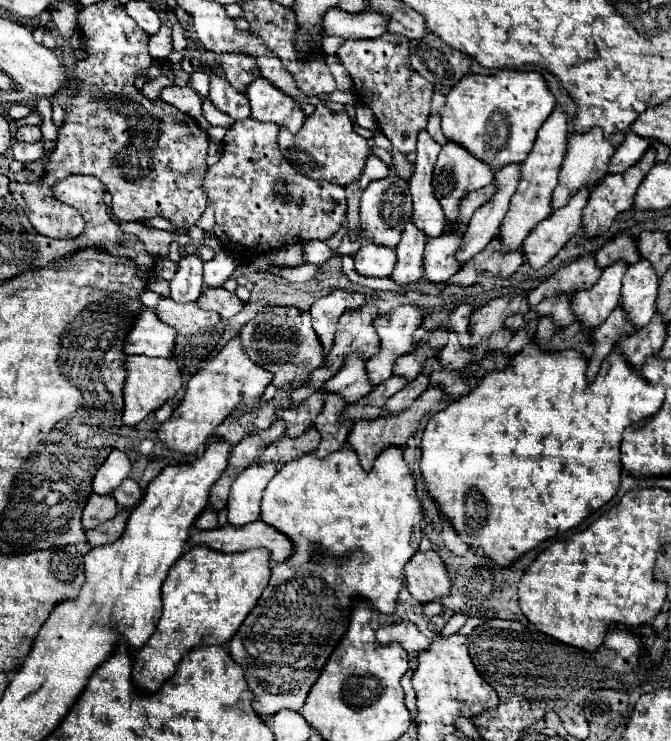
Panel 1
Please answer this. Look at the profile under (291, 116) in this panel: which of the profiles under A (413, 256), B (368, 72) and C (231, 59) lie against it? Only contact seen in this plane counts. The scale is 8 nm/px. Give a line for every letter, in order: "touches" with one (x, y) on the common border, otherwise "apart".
A: apart
B: apart
C: touches (251, 83)

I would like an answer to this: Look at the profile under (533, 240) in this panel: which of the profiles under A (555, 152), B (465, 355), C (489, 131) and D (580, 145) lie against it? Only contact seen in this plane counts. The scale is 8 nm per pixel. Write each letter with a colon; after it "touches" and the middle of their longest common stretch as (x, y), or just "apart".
A: touches (535, 226)
B: apart
C: apart
D: touches (573, 195)

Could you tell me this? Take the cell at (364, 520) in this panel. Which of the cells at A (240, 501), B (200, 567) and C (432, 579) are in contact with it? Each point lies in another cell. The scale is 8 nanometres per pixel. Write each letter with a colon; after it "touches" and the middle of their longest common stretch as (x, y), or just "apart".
A: touches (264, 489)
B: touches (254, 605)
C: touches (405, 566)

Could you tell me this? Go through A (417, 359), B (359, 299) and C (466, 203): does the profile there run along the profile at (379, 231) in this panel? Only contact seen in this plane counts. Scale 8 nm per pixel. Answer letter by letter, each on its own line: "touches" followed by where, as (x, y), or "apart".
A: apart
B: apart
C: apart

